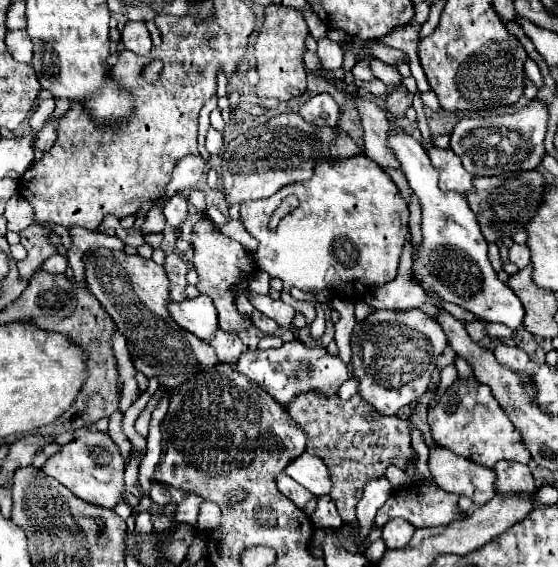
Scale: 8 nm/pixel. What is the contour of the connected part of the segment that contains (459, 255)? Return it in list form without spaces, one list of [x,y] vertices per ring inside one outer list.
[[[389,124],[387,148],[393,152],[395,160],[399,162],[413,194],[421,204],[421,234],[423,240],[417,246],[413,258],[413,280],[425,290],[437,294],[445,302],[453,302],[477,318],[501,322],[511,330],[521,328],[523,322],[523,306],[515,292],[503,284],[489,258],[487,258],[487,242],[479,230],[477,218],[467,206],[465,196],[455,192],[441,192],[437,186],[439,174],[431,166],[425,148],[413,140],[403,128]]]

